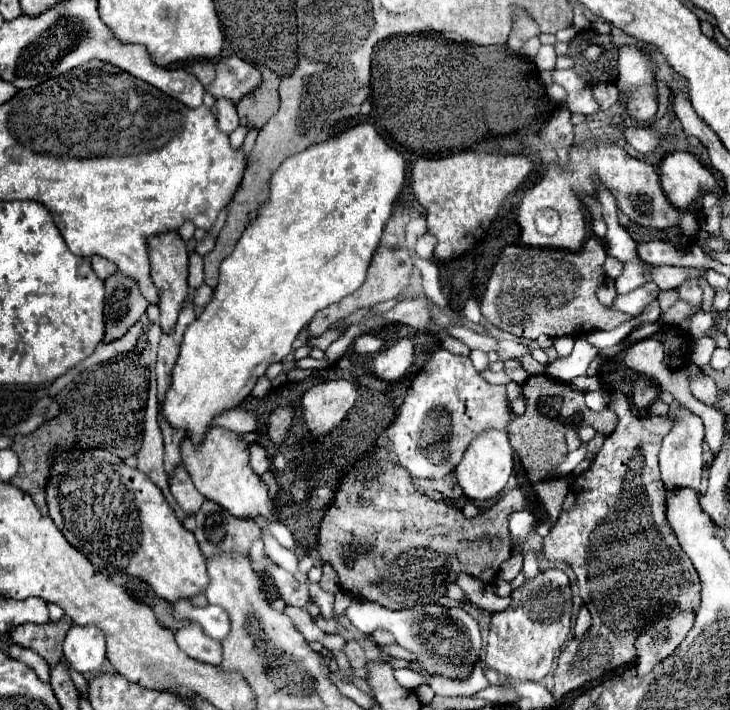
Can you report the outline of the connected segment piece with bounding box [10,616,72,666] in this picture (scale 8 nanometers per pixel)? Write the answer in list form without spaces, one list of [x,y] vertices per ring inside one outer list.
[[[64,616],[58,622],[16,626],[16,630],[12,630],[10,638],[14,642],[22,644],[24,648],[38,652],[52,666],[54,660],[60,662],[60,658],[62,658],[62,640],[70,626],[72,626],[72,620],[68,616]]]

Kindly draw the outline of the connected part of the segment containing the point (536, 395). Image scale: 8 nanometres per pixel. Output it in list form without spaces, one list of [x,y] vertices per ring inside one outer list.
[[[544,374],[530,376],[524,382],[524,400],[526,400],[526,414],[510,422],[510,442],[522,460],[522,466],[528,472],[530,482],[534,484],[534,490],[542,506],[548,512],[548,518],[558,520],[562,502],[568,494],[568,482],[556,472],[568,454],[564,438],[568,428],[592,426],[602,434],[610,434],[616,428],[618,418],[614,412],[592,412],[584,404],[584,392],[574,390],[570,384],[548,378]]]

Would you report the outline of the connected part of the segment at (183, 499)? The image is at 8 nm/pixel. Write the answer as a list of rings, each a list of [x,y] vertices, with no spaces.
[[[178,466],[172,476],[170,476],[170,492],[172,496],[176,498],[176,502],[180,504],[180,508],[186,512],[186,514],[194,514],[202,502],[204,502],[204,496],[194,488],[188,472],[184,470],[184,466]]]

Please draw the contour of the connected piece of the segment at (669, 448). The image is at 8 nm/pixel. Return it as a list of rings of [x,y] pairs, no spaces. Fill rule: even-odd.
[[[680,406],[678,410],[672,412],[674,426],[662,440],[662,450],[660,450],[660,472],[662,472],[662,482],[666,488],[680,488],[680,486],[690,486],[700,490],[700,476],[702,476],[702,442],[704,442],[704,424],[700,416],[690,412],[688,408]]]

